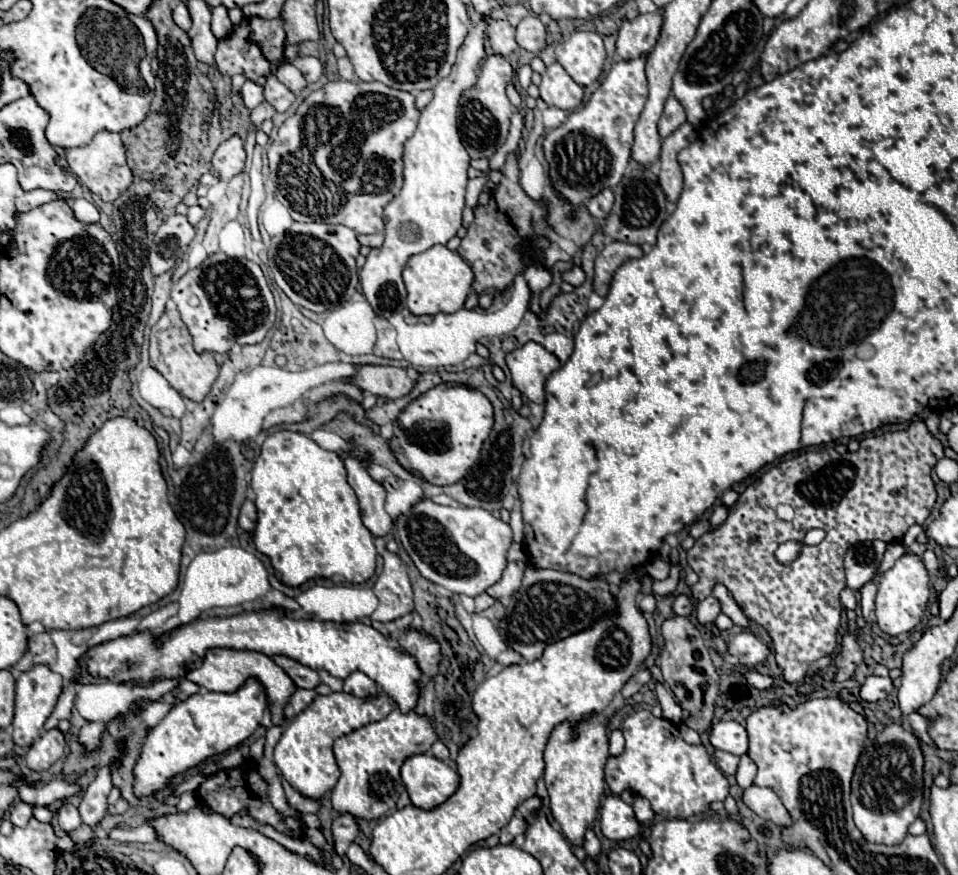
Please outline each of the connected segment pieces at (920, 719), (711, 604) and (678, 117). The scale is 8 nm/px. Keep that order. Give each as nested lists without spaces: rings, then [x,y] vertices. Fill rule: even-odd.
[[[911,712],[911,714],[907,714],[907,724],[913,728],[913,732],[915,732],[921,740],[925,740],[925,743],[935,745],[929,736],[931,720],[927,720],[927,716],[923,716],[923,714],[919,714],[919,712]]]
[[[707,596],[697,604],[697,620],[701,624],[711,624],[721,614],[721,602],[715,596]]]
[[[669,96],[667,102],[665,102],[665,110],[663,110],[663,116],[659,120],[659,134],[661,138],[667,138],[669,134],[673,134],[681,124],[685,124],[685,110],[683,106],[673,98]]]

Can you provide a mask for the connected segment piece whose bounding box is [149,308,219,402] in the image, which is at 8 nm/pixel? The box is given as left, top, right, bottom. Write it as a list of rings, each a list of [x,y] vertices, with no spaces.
[[[177,308],[167,310],[159,322],[151,328],[151,336],[149,336],[149,356],[151,356],[151,366],[157,368],[161,372],[161,376],[183,396],[199,402],[203,400],[209,390],[211,384],[217,378],[219,372],[219,364],[215,362],[211,352],[195,352],[193,348],[193,340],[191,334],[187,330],[187,326],[183,324]]]

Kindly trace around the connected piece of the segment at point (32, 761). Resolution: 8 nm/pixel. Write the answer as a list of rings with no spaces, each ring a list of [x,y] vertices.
[[[53,728],[31,744],[29,752],[25,754],[25,764],[35,772],[43,772],[51,764],[61,760],[63,752],[65,752],[65,736],[57,728]]]

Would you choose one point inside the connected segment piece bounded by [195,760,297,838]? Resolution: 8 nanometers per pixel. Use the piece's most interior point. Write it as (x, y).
(228, 792)

